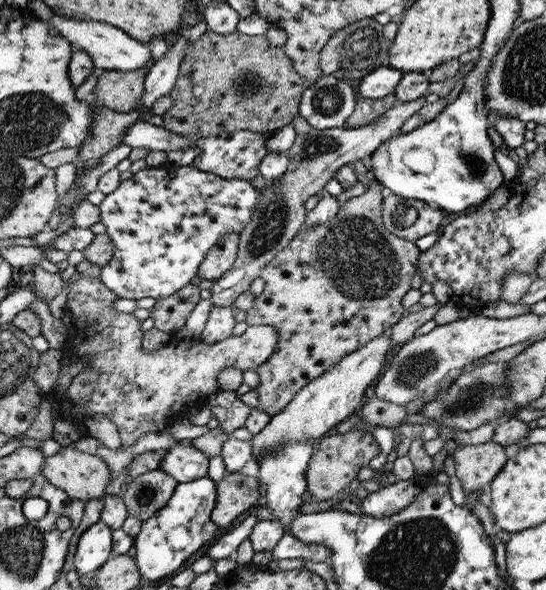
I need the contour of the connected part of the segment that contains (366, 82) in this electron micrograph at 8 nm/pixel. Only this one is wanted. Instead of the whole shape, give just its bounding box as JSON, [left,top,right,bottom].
[357,66,402,100]

